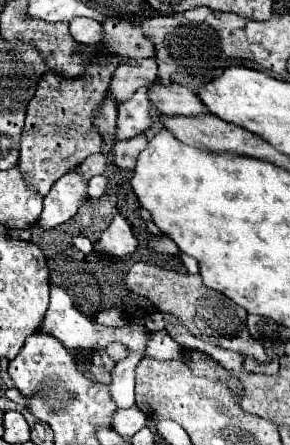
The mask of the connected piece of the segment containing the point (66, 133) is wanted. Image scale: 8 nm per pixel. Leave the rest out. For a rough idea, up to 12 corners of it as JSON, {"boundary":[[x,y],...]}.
{"boundary":[[116,57],[48,71],[28,103],[20,167],[46,195],[102,151],[92,123]]}

